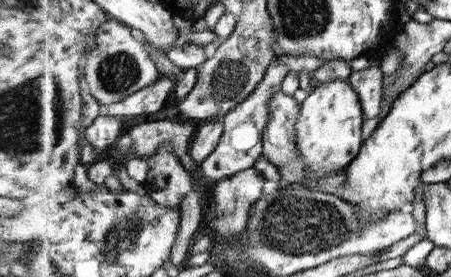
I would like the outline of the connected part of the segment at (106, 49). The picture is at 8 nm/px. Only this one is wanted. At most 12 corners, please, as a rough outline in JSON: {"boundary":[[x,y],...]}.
{"boundary":[[111,18],[85,61],[90,93],[121,102],[163,77],[133,28]]}

